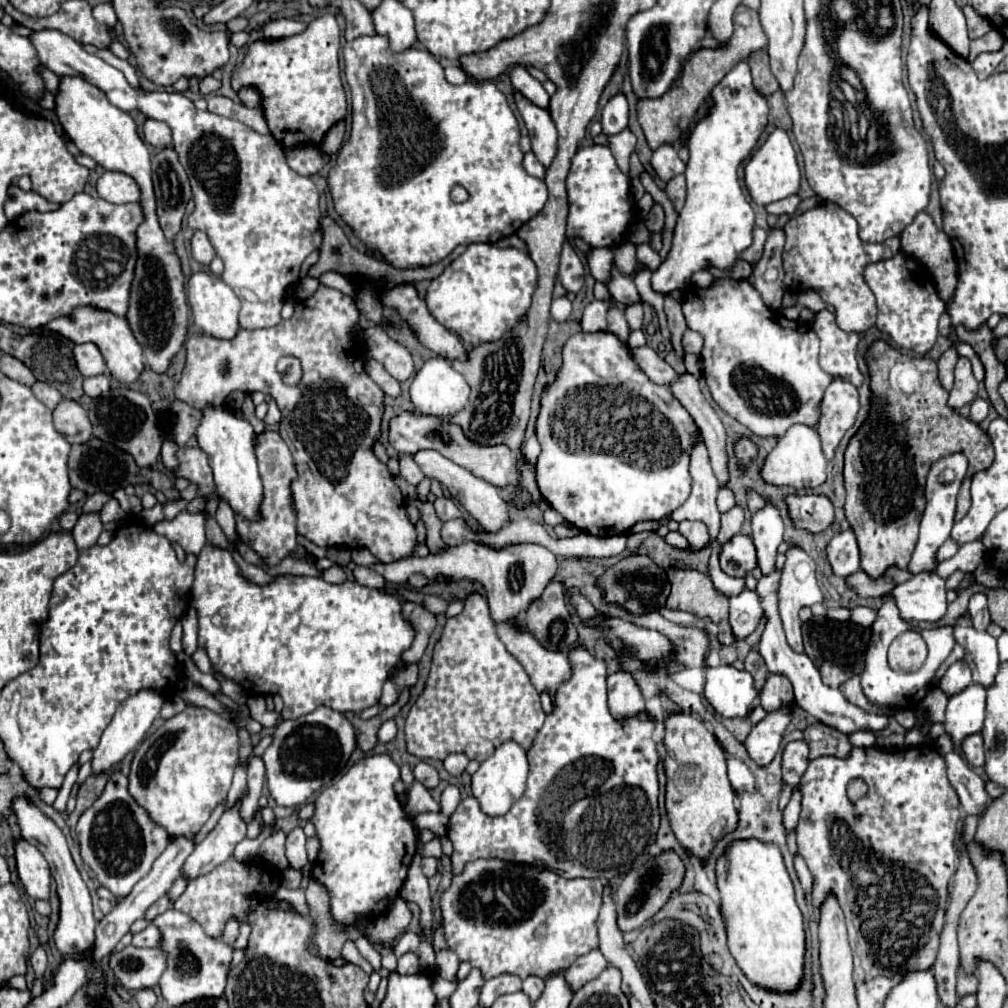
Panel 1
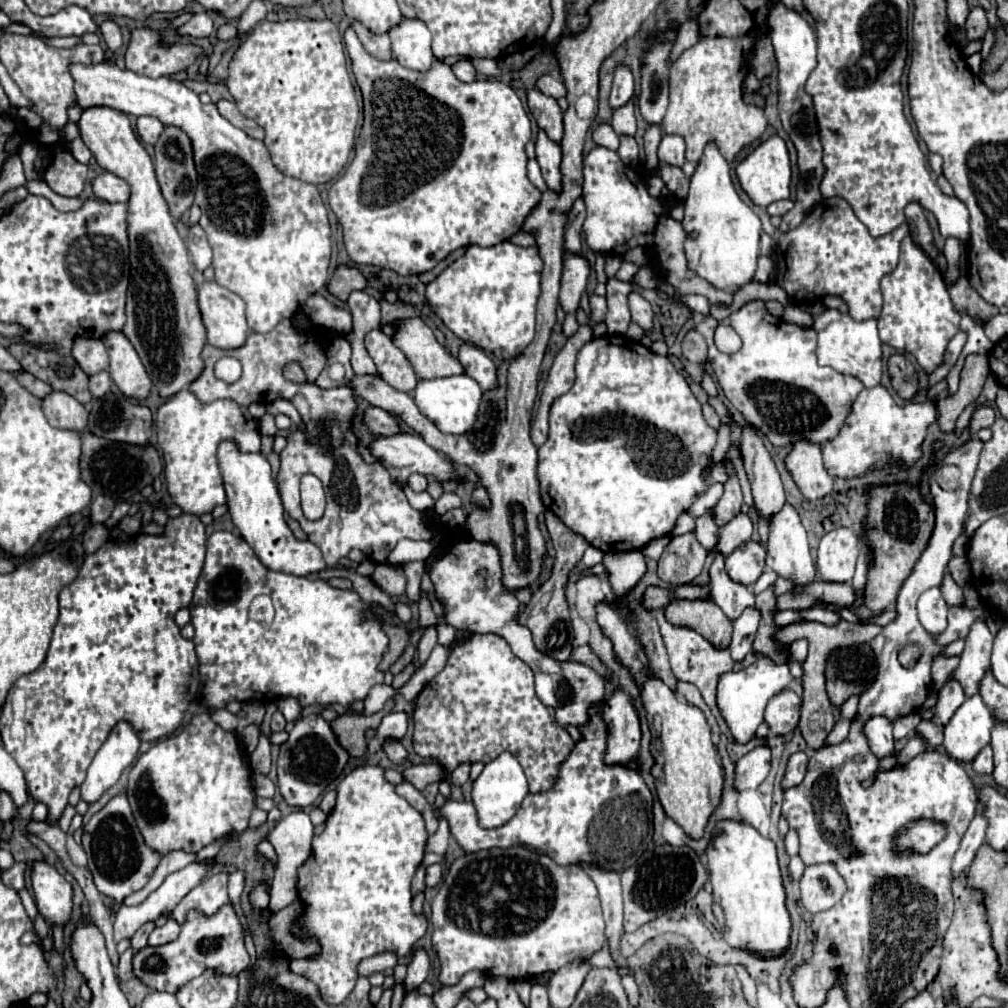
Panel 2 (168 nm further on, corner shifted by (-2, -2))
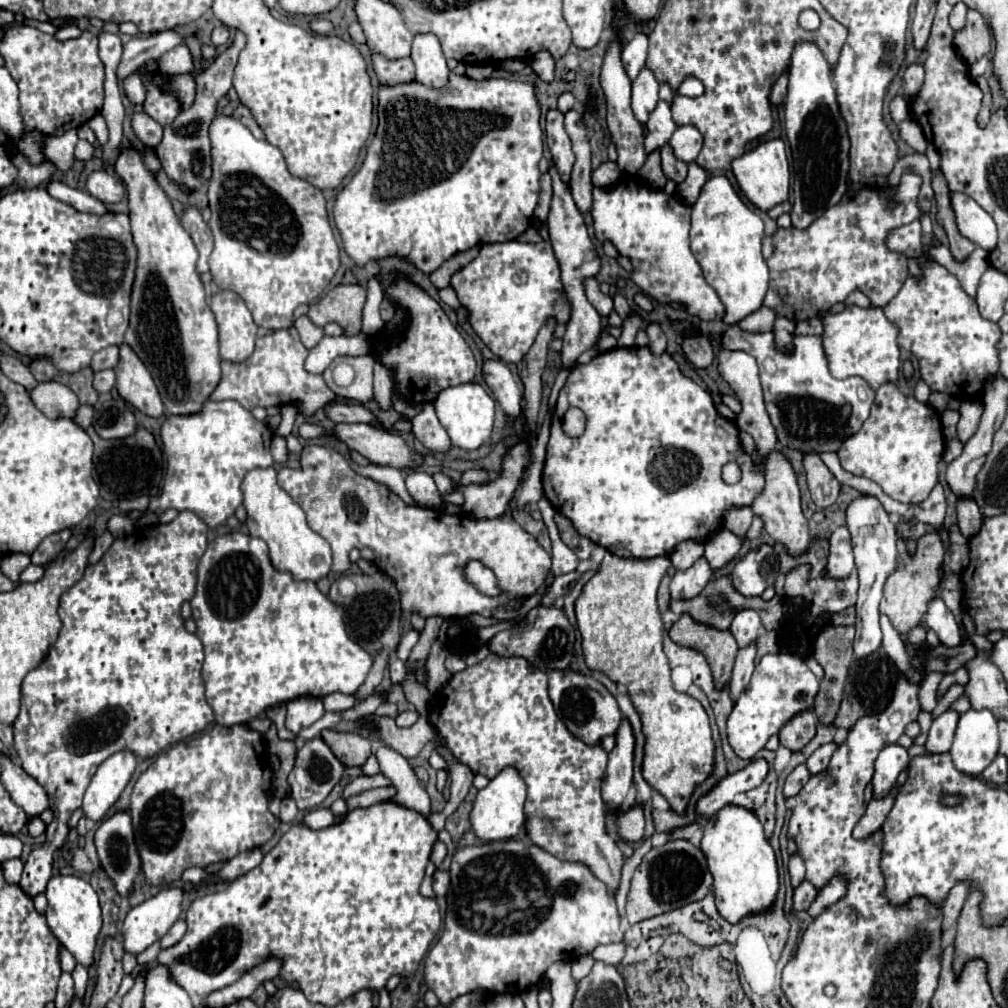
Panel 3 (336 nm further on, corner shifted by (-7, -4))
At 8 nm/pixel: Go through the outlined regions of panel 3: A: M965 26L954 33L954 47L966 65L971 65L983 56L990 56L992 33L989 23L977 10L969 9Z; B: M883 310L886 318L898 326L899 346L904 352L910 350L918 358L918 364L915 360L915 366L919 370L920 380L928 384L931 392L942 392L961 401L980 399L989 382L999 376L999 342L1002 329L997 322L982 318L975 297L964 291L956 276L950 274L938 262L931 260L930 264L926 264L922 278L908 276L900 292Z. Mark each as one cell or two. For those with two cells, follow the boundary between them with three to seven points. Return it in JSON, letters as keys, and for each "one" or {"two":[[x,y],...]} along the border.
{"A":"one","B":"one"}

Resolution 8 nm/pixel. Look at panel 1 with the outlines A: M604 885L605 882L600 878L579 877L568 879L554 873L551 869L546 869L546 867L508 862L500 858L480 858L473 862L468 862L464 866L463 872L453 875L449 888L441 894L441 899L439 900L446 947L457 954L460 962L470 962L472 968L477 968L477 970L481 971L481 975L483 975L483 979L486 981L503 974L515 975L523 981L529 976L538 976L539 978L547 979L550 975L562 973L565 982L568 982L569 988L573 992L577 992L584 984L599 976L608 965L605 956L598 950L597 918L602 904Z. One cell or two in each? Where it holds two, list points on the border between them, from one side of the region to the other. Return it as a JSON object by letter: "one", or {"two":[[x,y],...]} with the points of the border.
{"A":{"two":[[597,950],[593,949],[584,953],[561,972]]}}

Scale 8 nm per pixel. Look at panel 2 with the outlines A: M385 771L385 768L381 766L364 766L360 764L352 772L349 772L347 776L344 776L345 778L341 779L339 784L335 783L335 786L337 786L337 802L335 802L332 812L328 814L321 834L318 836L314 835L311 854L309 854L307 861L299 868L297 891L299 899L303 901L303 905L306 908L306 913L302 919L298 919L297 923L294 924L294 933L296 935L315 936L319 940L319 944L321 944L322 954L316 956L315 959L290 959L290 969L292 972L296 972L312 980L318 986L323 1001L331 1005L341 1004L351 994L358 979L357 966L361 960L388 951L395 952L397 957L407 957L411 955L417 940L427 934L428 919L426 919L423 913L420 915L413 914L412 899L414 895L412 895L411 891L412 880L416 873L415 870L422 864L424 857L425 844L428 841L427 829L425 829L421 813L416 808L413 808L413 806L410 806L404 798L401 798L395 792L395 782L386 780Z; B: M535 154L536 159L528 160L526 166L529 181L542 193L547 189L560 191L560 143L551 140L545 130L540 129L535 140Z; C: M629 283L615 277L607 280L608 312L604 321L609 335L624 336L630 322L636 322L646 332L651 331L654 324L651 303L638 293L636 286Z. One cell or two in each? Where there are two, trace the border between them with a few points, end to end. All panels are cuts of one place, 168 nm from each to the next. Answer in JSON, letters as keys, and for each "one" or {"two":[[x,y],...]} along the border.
{"A":"one","B":{"two":[[536,159],[542,178],[548,188]]},"C":{"two":[[635,289],[627,295],[627,306],[632,321]]}}

